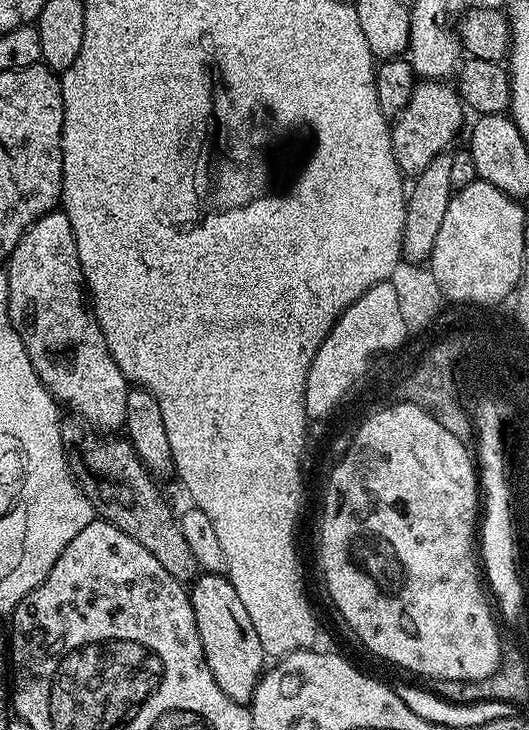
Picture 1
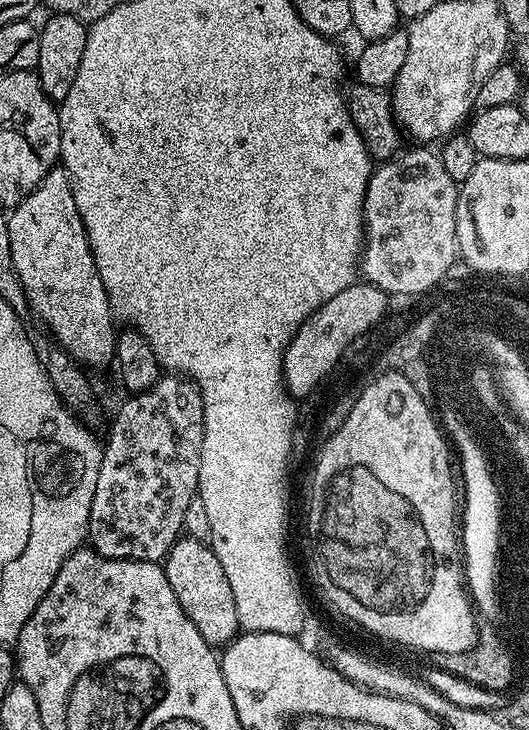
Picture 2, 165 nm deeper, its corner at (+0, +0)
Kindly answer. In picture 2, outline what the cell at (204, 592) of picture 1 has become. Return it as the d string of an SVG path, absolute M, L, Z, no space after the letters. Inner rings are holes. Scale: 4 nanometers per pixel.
M181 538L164 557L162 567L170 582L170 590L174 590L174 598L178 598L182 610L186 610L186 618L194 622L206 643L227 646L236 639L241 627L238 606L234 606L234 590L230 590L226 570L222 570L222 562L218 562L218 554L214 554L211 543Z

